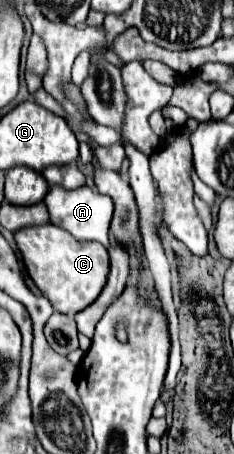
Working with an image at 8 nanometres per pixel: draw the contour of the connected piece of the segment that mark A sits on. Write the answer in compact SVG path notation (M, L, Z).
M52 186L44 198L44 204L54 226L68 230L76 240L94 240L108 246L108 226L114 210L114 204L108 196L102 196L98 190L88 186L82 186L78 190L62 190L62 186Z

